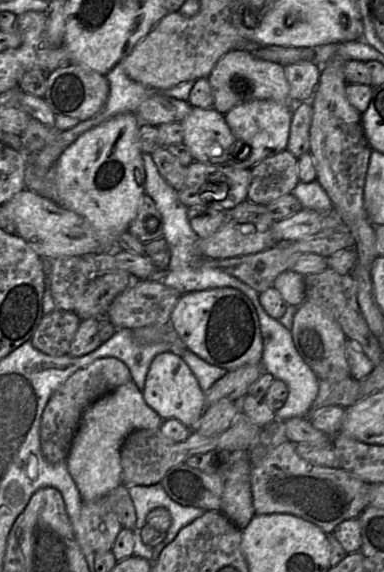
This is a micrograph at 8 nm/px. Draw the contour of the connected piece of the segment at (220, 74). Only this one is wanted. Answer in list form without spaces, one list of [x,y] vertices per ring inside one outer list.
[[[231,50],[215,64],[208,76],[213,94],[213,108],[225,114],[233,107],[254,100],[274,100],[293,107],[285,67],[255,57],[245,50]]]

